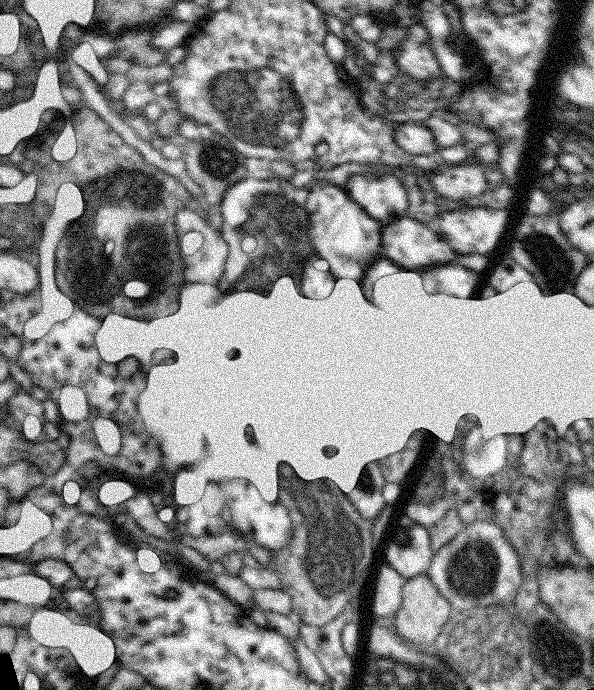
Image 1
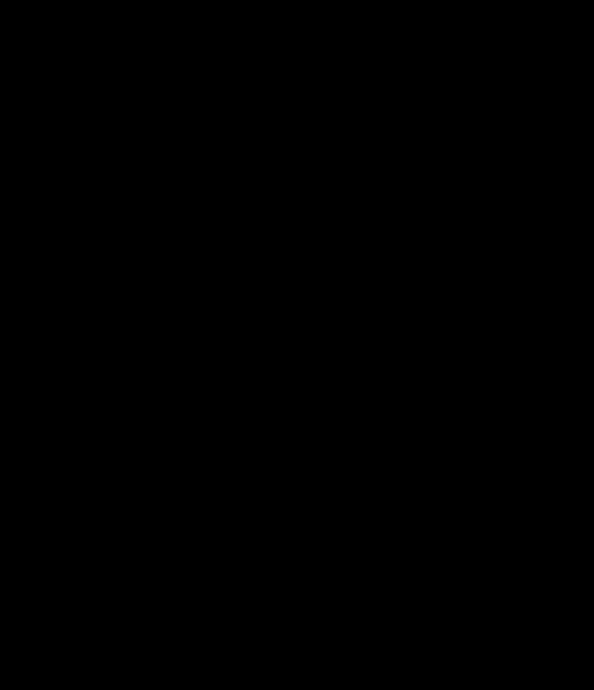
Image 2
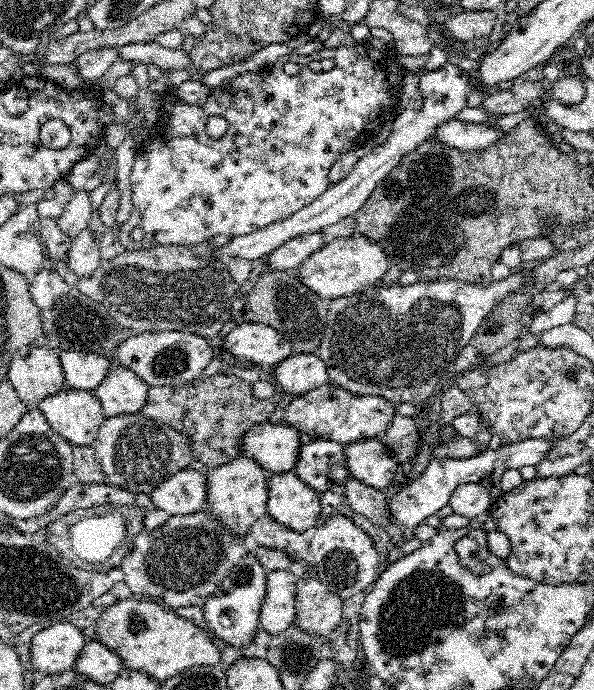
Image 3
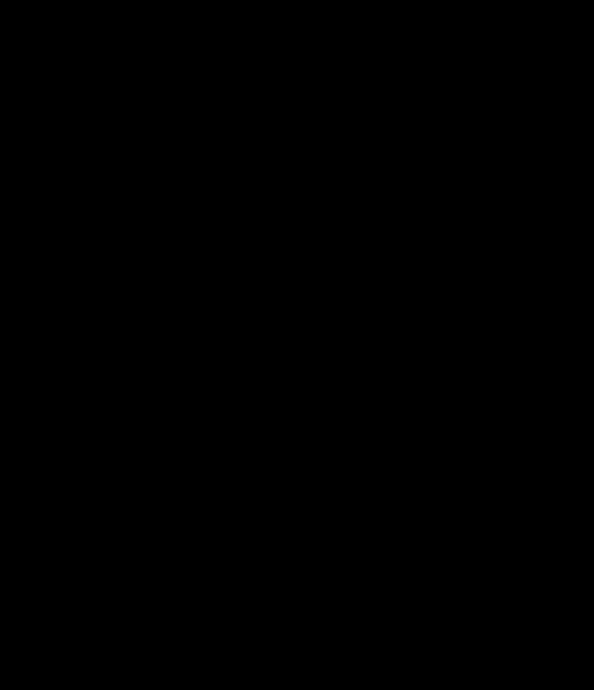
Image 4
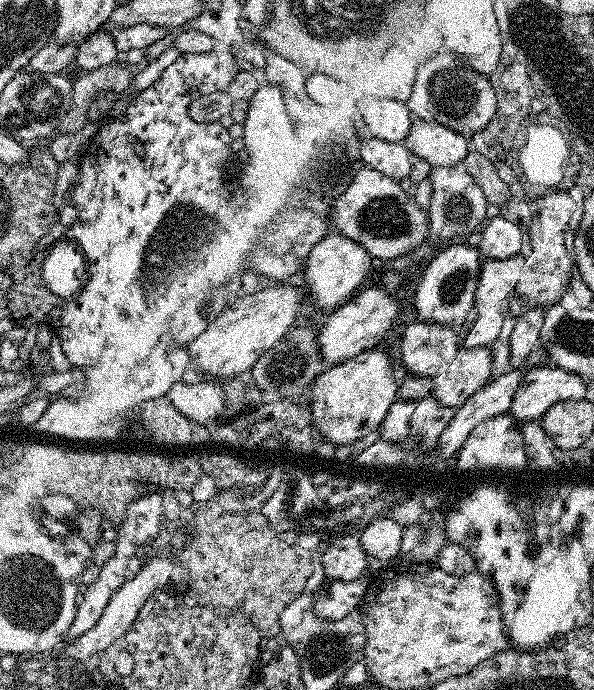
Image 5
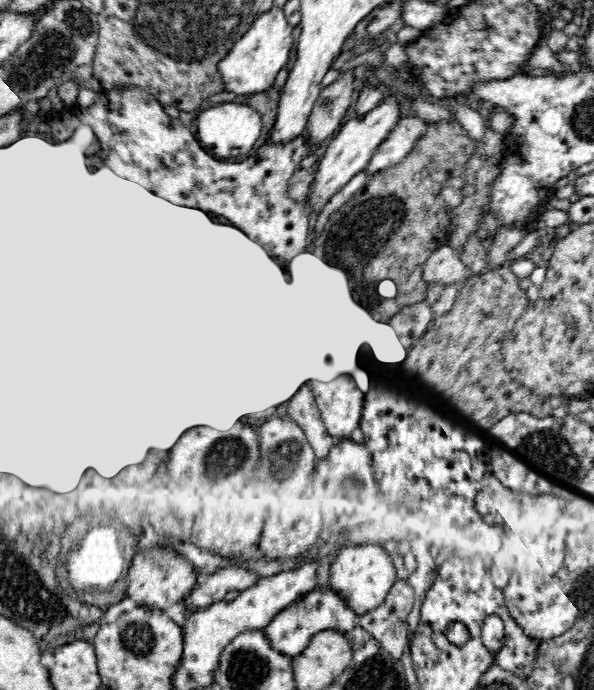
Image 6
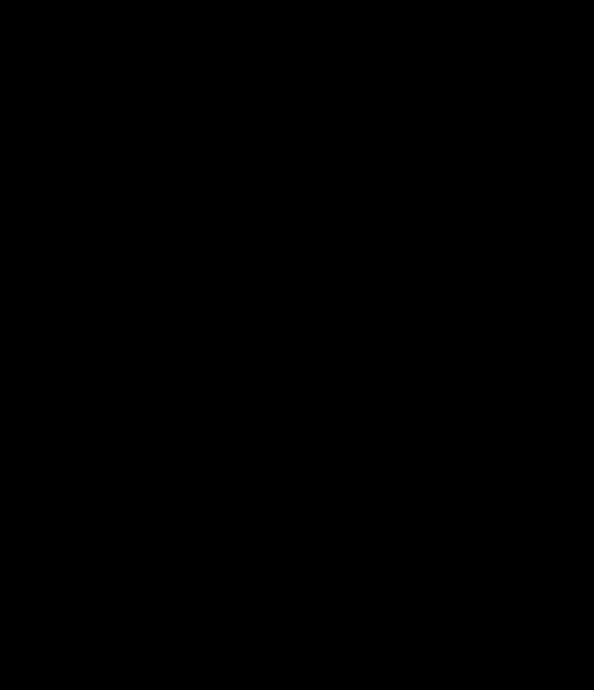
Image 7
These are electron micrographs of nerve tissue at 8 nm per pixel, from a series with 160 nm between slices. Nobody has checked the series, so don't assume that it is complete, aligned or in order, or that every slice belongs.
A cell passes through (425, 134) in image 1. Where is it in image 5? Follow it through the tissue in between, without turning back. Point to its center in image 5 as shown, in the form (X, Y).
(383, 540)

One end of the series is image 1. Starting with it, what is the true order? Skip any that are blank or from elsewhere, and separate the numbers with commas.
1, 3, 5, 6

